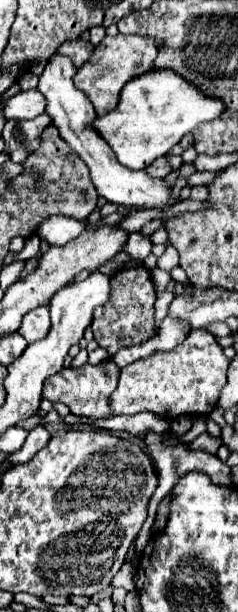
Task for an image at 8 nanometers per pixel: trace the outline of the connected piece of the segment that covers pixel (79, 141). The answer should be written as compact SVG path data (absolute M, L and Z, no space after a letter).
M54 54L42 76L40 76L40 86L38 90L44 94L48 106L46 106L46 114L50 114L54 118L54 126L58 128L60 136L80 154L80 158L88 164L90 168L90 178L98 190L100 196L104 196L108 202L114 204L122 204L122 206L134 206L138 210L160 210L166 212L168 208L172 208L176 202L180 202L180 198L172 196L172 188L166 180L162 178L150 178L146 170L138 170L132 172L126 166L120 166L120 162L116 160L112 148L90 128L90 122L96 118L94 106L92 102L84 96L84 92L80 92L72 78L76 74L76 68L72 66L72 62L68 62L68 58Z

